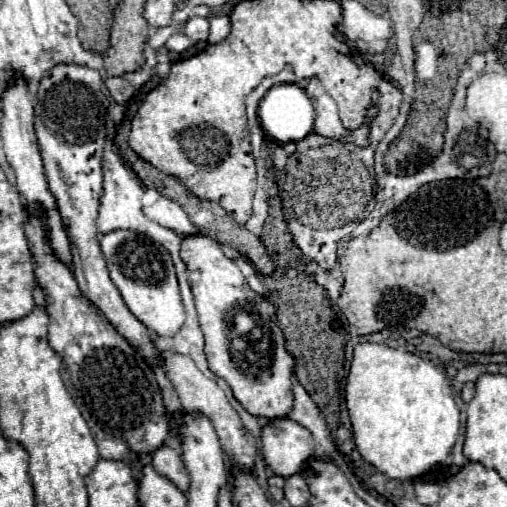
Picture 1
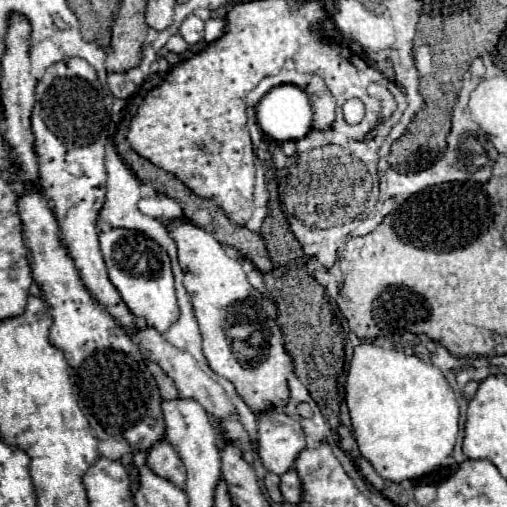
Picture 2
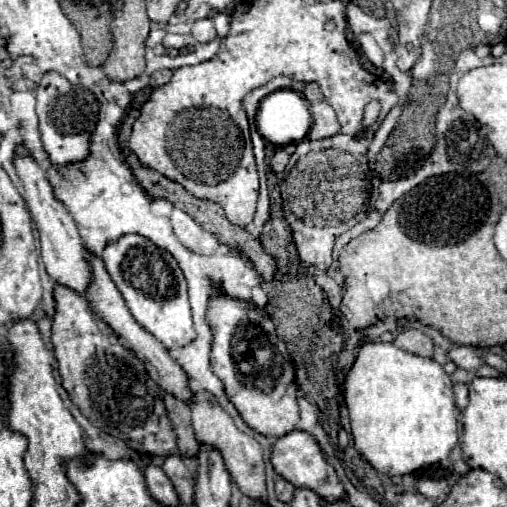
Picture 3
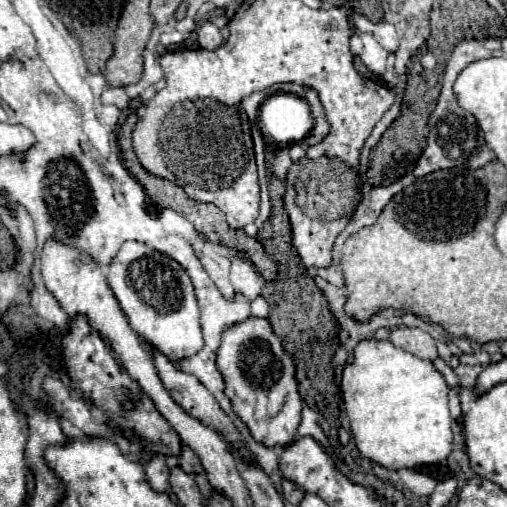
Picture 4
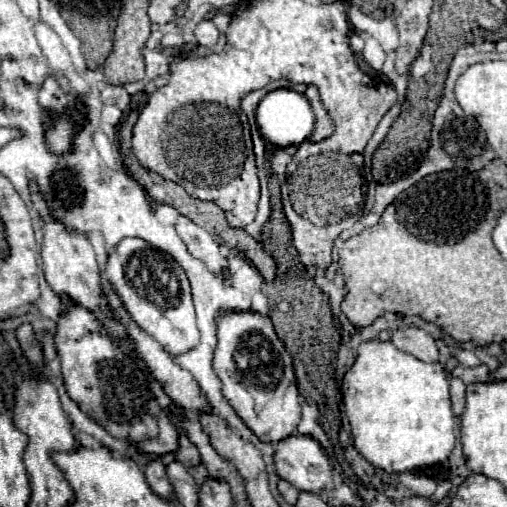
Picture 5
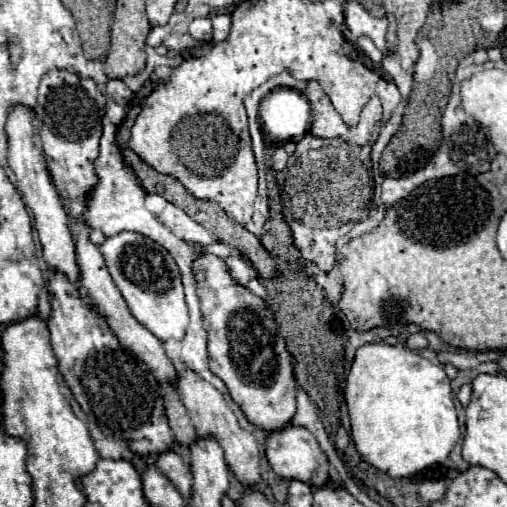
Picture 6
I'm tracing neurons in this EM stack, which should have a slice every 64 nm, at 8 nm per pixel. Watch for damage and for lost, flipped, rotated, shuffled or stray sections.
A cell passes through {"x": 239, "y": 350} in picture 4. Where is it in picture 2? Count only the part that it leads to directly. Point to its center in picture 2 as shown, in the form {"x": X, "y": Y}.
{"x": 241, "y": 342}

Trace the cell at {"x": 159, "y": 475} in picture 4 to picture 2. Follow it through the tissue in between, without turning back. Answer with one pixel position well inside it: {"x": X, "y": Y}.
{"x": 164, "y": 504}

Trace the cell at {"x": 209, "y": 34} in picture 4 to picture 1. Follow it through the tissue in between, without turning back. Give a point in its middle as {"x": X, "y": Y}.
{"x": 197, "y": 29}

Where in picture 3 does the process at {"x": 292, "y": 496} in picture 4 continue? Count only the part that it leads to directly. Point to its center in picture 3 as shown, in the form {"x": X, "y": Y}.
{"x": 284, "y": 489}

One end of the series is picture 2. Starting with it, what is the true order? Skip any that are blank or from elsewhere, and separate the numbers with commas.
2, 1, 6, 3, 5, 4

